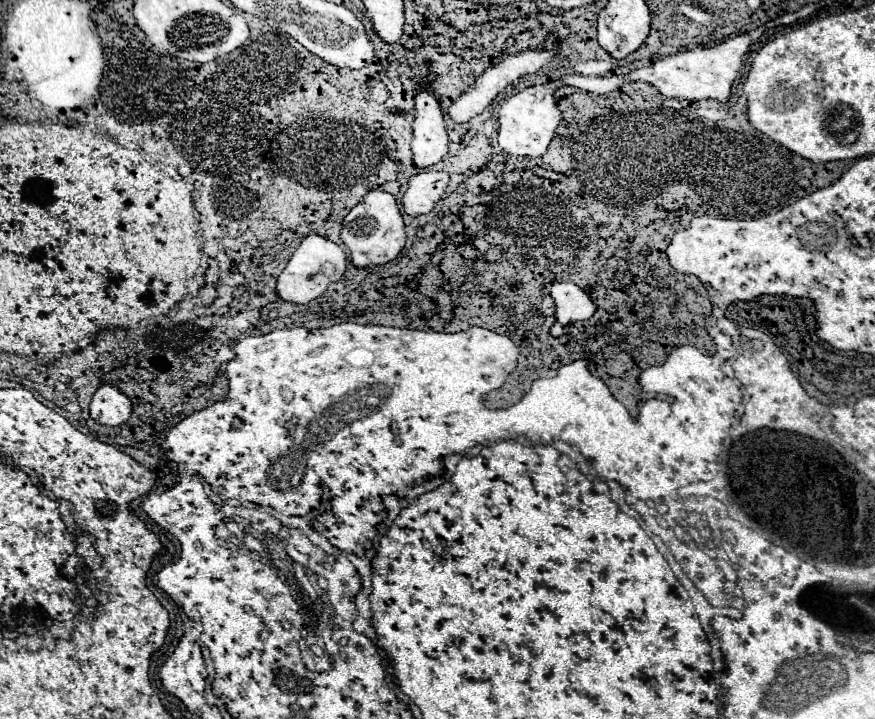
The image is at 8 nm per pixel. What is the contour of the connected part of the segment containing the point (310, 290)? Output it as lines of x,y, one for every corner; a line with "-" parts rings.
310,234
302,240
302,244
290,256
290,262
286,264
284,272
276,278
276,294
286,302
306,304
306,302
318,298
328,288
328,284
332,284
336,280
342,280
344,270
346,270
344,250
338,244
324,238
324,236

